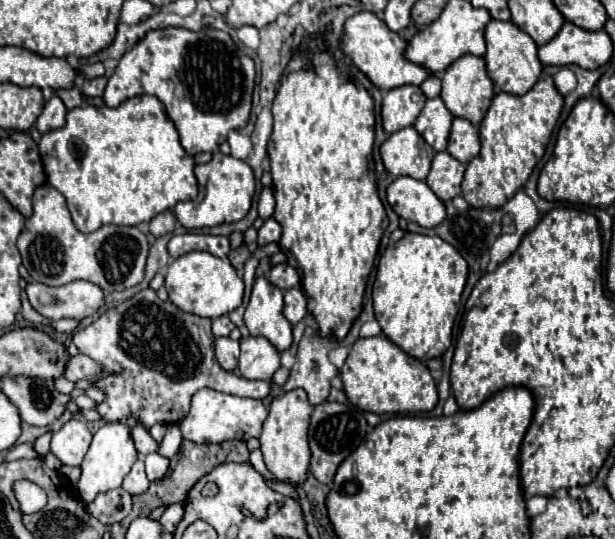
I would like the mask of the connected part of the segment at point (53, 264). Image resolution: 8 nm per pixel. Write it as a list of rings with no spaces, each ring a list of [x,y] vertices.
[[[43,183],[33,193],[33,215],[25,221],[25,227],[17,239],[17,249],[29,277],[37,283],[65,285],[85,279],[111,293],[141,283],[149,243],[137,227],[103,225],[87,235],[77,231],[65,197],[49,183]]]

